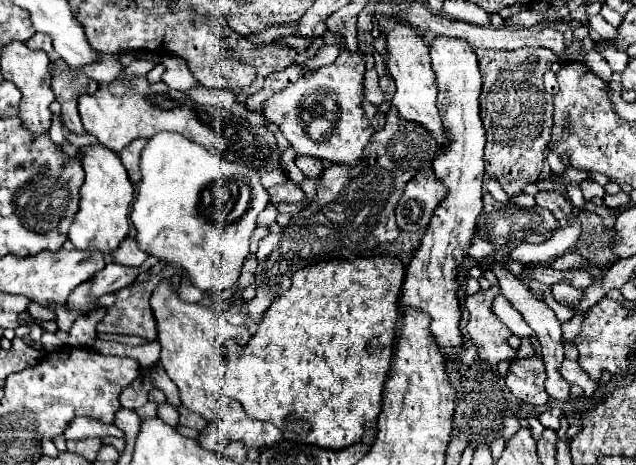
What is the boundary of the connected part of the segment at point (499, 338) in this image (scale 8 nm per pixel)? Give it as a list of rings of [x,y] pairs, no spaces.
[[[493,286],[487,292],[479,290],[477,294],[465,298],[465,308],[469,310],[469,322],[465,326],[465,336],[477,348],[477,358],[483,364],[497,366],[501,360],[515,358],[515,350],[507,346],[511,330],[493,316],[491,302],[499,294],[499,288]]]

